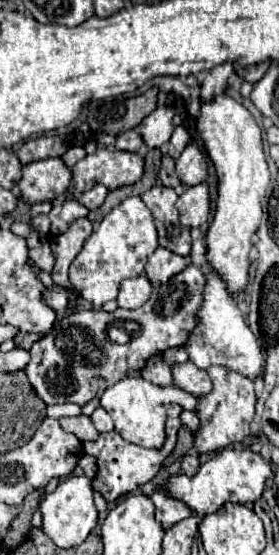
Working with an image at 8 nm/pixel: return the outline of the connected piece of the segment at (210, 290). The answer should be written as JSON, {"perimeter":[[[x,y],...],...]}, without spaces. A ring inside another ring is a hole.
{"perimeter":[[[213,269],[207,271],[203,303],[197,311],[197,325],[191,331],[189,341],[185,343],[185,351],[189,353],[189,361],[193,361],[201,369],[207,369],[211,365],[223,365],[229,371],[247,375],[249,379],[255,379],[263,371],[261,347],[259,347],[255,335],[245,325],[245,319],[237,307],[237,301],[233,299],[233,295],[227,289],[227,283]]]}

